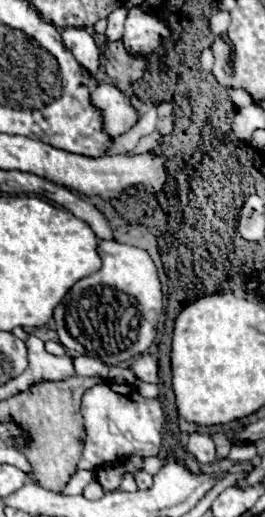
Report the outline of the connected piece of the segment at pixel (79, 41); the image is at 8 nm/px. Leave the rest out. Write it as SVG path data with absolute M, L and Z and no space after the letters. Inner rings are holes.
M66 27L62 31L62 39L66 43L66 47L72 51L72 55L78 59L78 63L88 69L88 73L96 73L98 69L98 59L100 59L100 49L96 45L96 41L92 39L92 35L86 29L78 29L78 27Z

